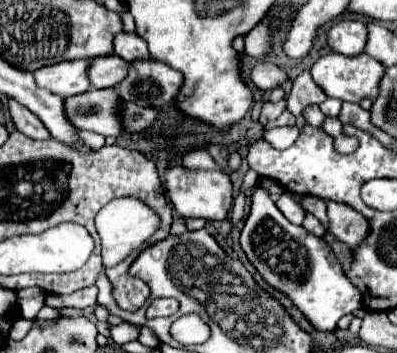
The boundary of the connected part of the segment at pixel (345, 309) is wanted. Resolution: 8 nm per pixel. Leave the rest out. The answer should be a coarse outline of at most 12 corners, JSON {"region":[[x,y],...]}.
{"region":[[261,187],[241,247],[317,331],[363,307],[329,243]]}

